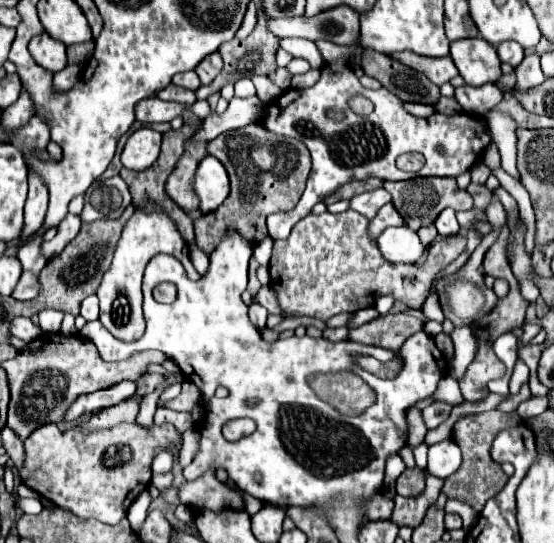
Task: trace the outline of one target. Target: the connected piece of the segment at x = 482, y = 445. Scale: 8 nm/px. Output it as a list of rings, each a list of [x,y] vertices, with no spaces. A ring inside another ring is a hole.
[[[491,410],[491,412],[481,412],[481,414],[467,414],[467,416],[461,416],[455,422],[455,426],[453,426],[453,440],[459,444],[459,448],[463,452],[463,464],[461,464],[461,468],[455,474],[451,474],[445,480],[443,492],[447,494],[447,498],[457,498],[457,500],[469,502],[477,512],[481,512],[485,502],[489,498],[493,498],[497,492],[501,492],[501,488],[507,482],[507,476],[501,470],[501,466],[497,464],[497,486],[495,486],[495,460],[489,454],[491,452],[491,444],[493,444],[493,438],[501,430],[517,426],[521,422],[523,420],[519,418],[517,412],[507,414],[507,412],[501,412],[501,410]]]

